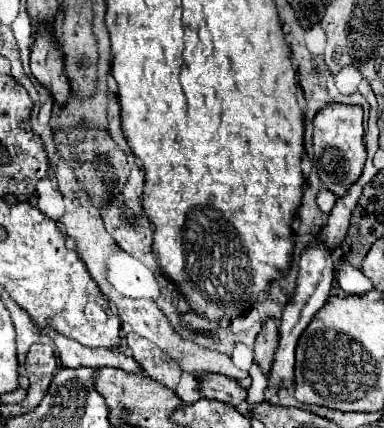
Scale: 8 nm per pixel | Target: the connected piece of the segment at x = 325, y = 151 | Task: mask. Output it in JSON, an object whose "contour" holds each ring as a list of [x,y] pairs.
{"contour":[[[330,104],[322,108],[314,118],[314,164],[318,176],[326,190],[336,194],[338,198],[346,194],[346,190],[360,178],[366,148],[364,148],[364,130],[362,130],[362,108],[360,106],[344,106]]]}

